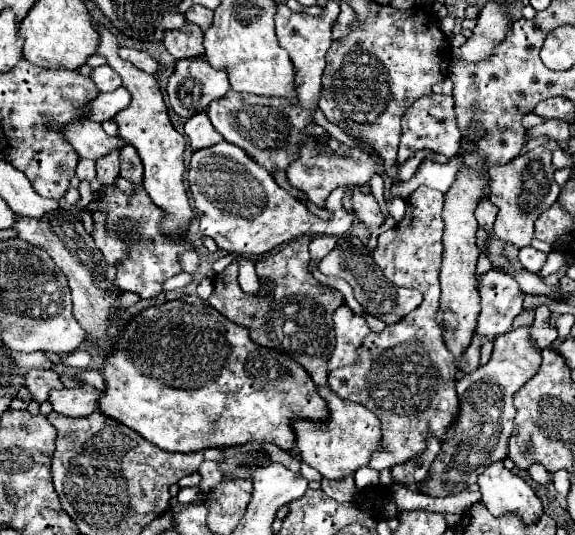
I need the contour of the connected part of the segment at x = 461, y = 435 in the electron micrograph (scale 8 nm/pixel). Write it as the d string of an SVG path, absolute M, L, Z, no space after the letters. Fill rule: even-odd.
M519 327L505 335L499 335L493 345L491 361L457 381L457 395L461 411L457 423L449 431L449 439L441 445L441 453L431 465L431 479L427 491L435 497L447 497L465 491L477 481L477 477L495 461L507 457L507 443L513 433L513 393L521 389L541 365L541 351L531 345L529 327Z

